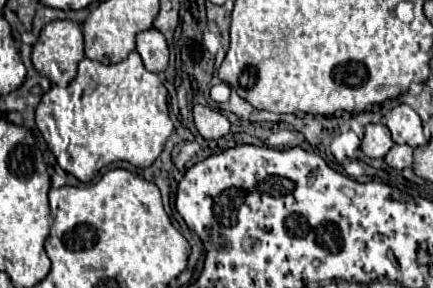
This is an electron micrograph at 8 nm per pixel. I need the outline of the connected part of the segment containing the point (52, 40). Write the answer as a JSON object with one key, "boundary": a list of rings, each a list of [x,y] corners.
{"boundary":[[[51,21],[45,25],[31,55],[37,73],[59,87],[73,81],[83,57],[83,33],[73,21]]]}

